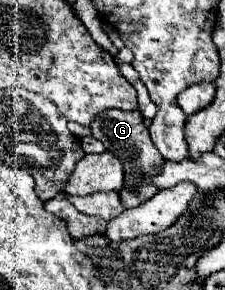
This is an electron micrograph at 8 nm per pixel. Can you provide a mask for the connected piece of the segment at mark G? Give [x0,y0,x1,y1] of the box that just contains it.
[89,110,163,208]

